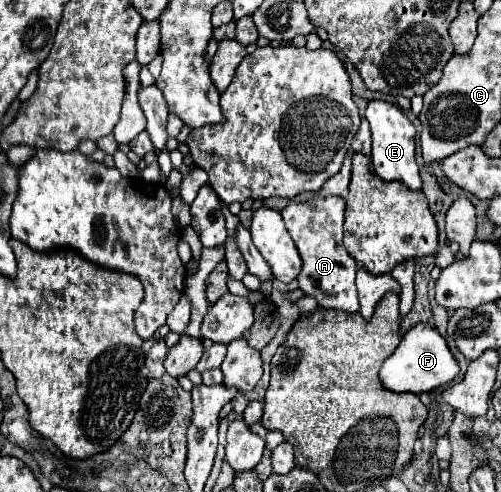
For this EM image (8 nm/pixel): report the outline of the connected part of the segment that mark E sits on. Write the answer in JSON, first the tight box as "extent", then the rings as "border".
{"extent":[365,100,421,190],"border":[[[371,100],[367,104],[365,118],[371,124],[371,138],[373,138],[373,168],[383,180],[399,180],[411,190],[421,190],[421,178],[415,162],[415,126],[403,114],[403,110],[385,100]]]}

